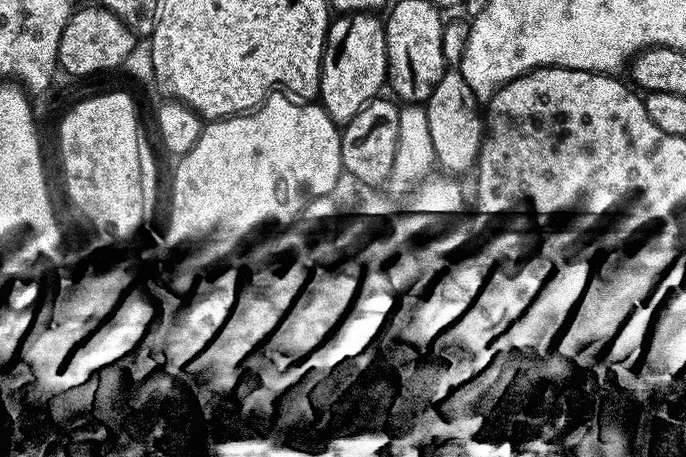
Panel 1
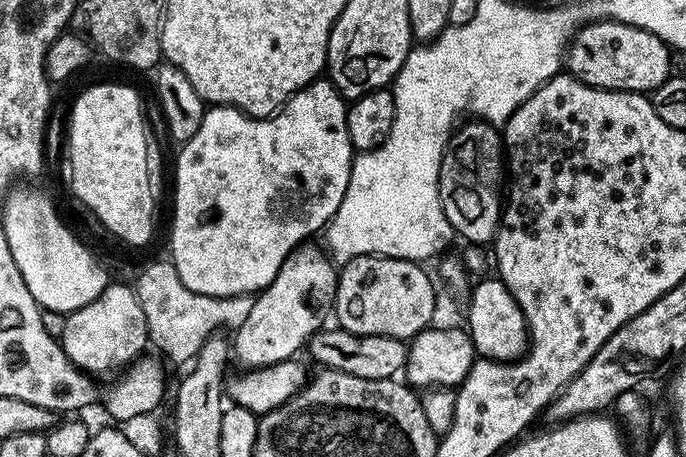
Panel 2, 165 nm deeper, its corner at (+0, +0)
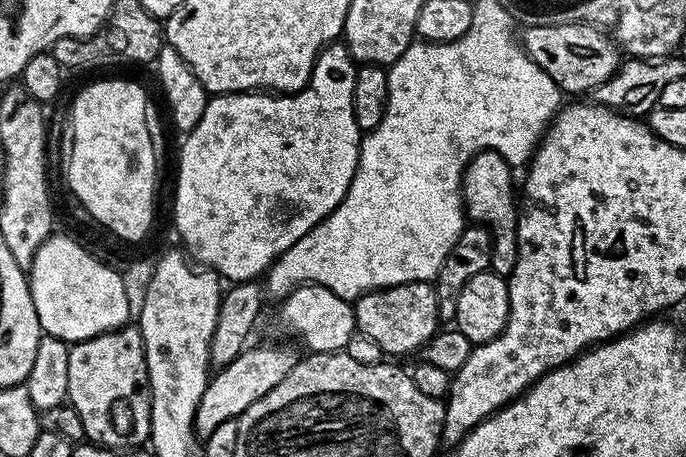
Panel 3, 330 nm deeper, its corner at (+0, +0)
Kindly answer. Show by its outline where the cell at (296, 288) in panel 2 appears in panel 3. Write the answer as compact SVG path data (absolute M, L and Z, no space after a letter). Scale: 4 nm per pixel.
M264 344L261 348L252 347L245 347L240 356L234 358L234 362L223 365L217 371L220 373L217 376L215 373L209 379L196 411L197 436L206 437L217 426L222 426L222 422L239 418L251 404L258 402L258 398L262 398L262 394L274 390L274 386L278 386L278 382L282 382L282 378L290 374L298 359L297 353L292 353L288 348L279 348L276 344Z

